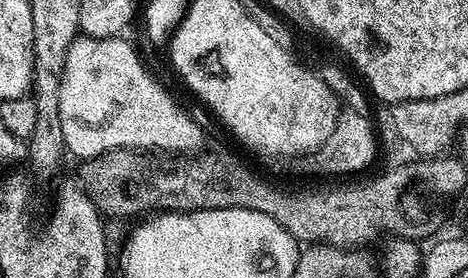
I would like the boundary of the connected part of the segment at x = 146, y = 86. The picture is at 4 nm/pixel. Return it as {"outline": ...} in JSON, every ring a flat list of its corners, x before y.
{"outline":[[82,36,73,40,73,44,69,46,65,68,61,71,59,109,66,152,70,156,73,154,77,161,99,158,106,151,121,148,149,153,154,147,157,151,170,151,173,155,202,150,200,125,187,112,180,111,176,101,153,80,152,73,141,64,136,49,125,37,92,39]]}

